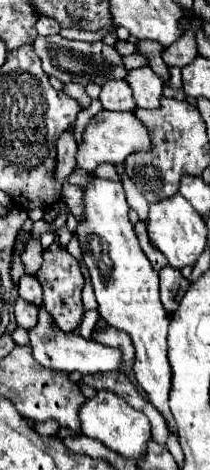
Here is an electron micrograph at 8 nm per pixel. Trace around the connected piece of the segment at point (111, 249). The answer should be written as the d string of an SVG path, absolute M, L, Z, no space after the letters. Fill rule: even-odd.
M96 177L94 183L86 189L86 213L84 221L76 227L76 235L82 243L84 261L90 271L90 281L98 301L98 313L106 323L130 335L136 351L134 377L146 391L148 401L164 415L168 429L176 435L176 423L168 407L168 395L172 387L172 371L166 357L170 315L160 303L158 273L150 267L150 261L138 245L138 237L132 223L128 221L126 207L122 205L122 193L122 183ZM116 219L120 219L120 225L116 225Z

